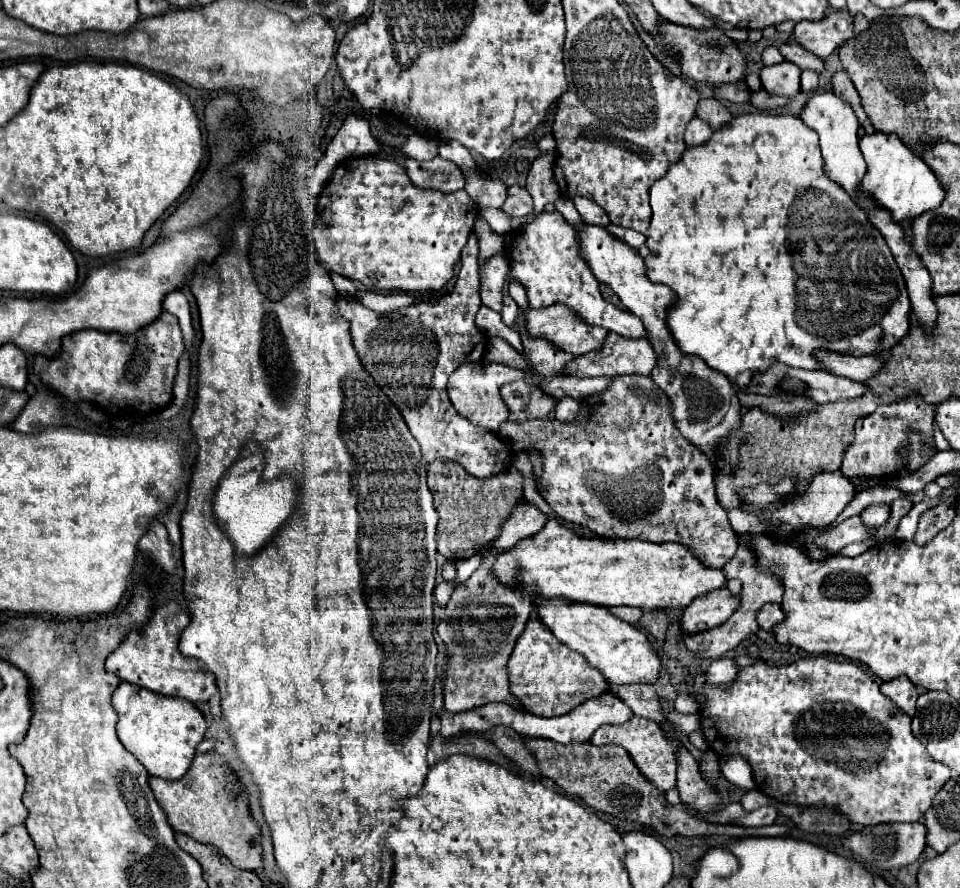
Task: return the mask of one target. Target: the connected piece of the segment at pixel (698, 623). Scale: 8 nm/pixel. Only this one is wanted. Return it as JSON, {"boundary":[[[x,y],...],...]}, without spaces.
{"boundary":[[[716,589],[716,593],[706,593],[698,597],[680,619],[680,629],[688,635],[712,629],[728,621],[728,617],[736,611],[738,597],[732,597],[728,589]]]}

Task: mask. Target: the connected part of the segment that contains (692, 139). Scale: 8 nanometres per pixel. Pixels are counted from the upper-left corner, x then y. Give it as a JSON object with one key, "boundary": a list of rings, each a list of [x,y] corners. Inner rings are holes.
{"boundary":[[[694,117],[688,123],[686,129],[686,147],[696,147],[696,145],[704,145],[708,139],[712,137],[712,129],[698,117]]]}

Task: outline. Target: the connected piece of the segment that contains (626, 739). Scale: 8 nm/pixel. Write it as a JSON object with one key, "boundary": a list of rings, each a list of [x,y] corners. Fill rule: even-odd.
{"boundary":[[[634,717],[628,725],[602,725],[590,739],[592,745],[620,745],[628,751],[630,759],[638,767],[638,771],[660,791],[668,791],[676,785],[676,751],[682,745],[680,739],[668,739],[664,729],[650,719]]]}

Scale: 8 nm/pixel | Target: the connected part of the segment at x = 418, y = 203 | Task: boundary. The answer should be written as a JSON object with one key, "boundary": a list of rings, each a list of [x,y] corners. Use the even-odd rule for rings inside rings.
{"boundary":[[[352,157],[334,169],[318,197],[314,241],[322,265],[328,265],[332,273],[360,281],[376,291],[440,291],[454,277],[454,267],[470,237],[476,217],[478,205],[466,191],[444,195],[434,189],[416,189],[404,167],[396,161],[380,157]]]}

